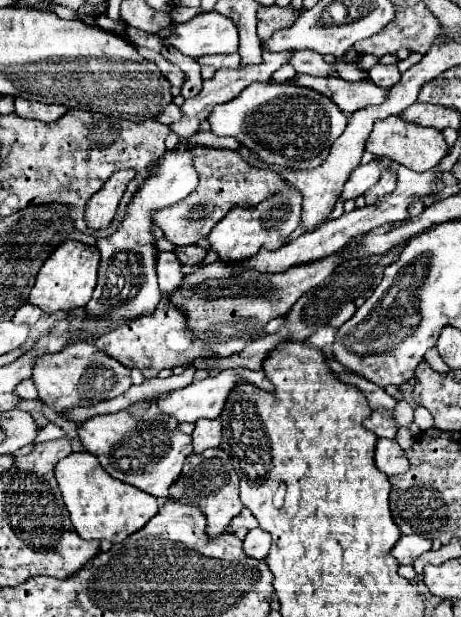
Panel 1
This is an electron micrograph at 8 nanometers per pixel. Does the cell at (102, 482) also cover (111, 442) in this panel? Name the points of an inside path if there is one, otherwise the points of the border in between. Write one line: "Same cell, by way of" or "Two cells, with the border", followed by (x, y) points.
Two cells, with the border (85, 450), (98, 456), (102, 467), (114, 479), (129, 483), (135, 488), (141, 489), (143, 492), (149, 493), (151, 496), (161, 500)

